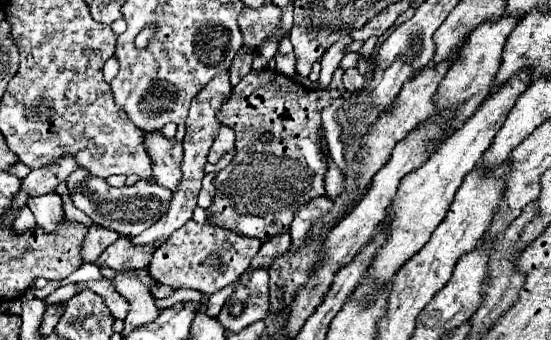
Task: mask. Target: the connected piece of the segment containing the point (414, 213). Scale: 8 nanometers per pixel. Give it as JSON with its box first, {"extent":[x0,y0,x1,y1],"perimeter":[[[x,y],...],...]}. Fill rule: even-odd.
{"extent":[372,69,532,283],"perimeter":[[[532,69],[518,71],[510,81],[500,85],[494,93],[490,93],[474,111],[472,117],[468,117],[460,129],[456,129],[444,143],[438,145],[438,149],[414,171],[410,171],[396,193],[396,199],[392,203],[392,209],[388,209],[388,215],[392,215],[392,235],[388,235],[388,243],[380,249],[380,255],[372,261],[372,277],[380,283],[390,281],[402,263],[406,263],[414,253],[418,253],[426,241],[430,239],[432,231],[442,223],[446,217],[446,211],[462,185],[462,179],[482,161],[484,151],[492,145],[494,135],[504,125],[510,109],[514,107],[518,95],[526,91],[530,83]]]}

